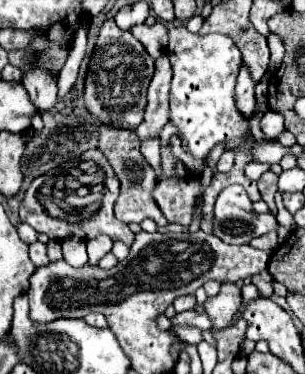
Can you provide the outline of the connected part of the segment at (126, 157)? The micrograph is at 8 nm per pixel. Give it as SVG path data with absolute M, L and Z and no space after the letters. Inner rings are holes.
M101 128L99 134L99 148L105 152L109 164L113 166L119 182L121 182L121 194L115 204L115 216L125 222L143 222L145 218L151 218L157 226L167 226L163 212L153 204L151 192L155 188L155 172L149 166L149 162L139 152L139 136L135 130L117 130L117 128Z

